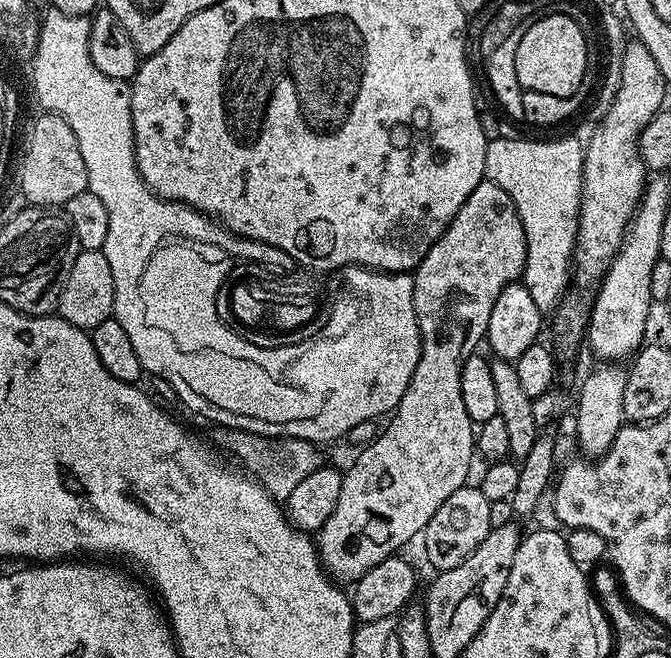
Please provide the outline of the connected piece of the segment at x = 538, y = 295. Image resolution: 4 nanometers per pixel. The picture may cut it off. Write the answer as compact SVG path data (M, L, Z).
M564 136L561 140L512 140L513 138L492 138L488 141L488 149L486 150L486 166L484 174L487 179L492 180L498 186L502 186L502 190L506 190L506 194L510 194L510 198L514 198L514 206L518 210L518 218L522 218L522 230L526 234L526 266L522 283L530 290L530 295L534 298L534 302L538 305L541 314L555 313L561 301L565 299L570 286L570 273L573 271L573 256L575 254L576 235L579 232L579 214L580 200L583 198L583 160L585 145L578 142L572 136Z

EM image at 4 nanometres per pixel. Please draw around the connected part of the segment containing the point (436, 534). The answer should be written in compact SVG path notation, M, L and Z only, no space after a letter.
M463 486L454 490L454 494L450 494L450 498L442 502L442 506L438 506L434 518L430 518L422 533L424 552L433 564L433 569L441 572L454 570L454 566L458 566L466 557L474 554L474 550L478 550L486 534L490 534L494 527L492 508L493 501L485 498L476 486Z

